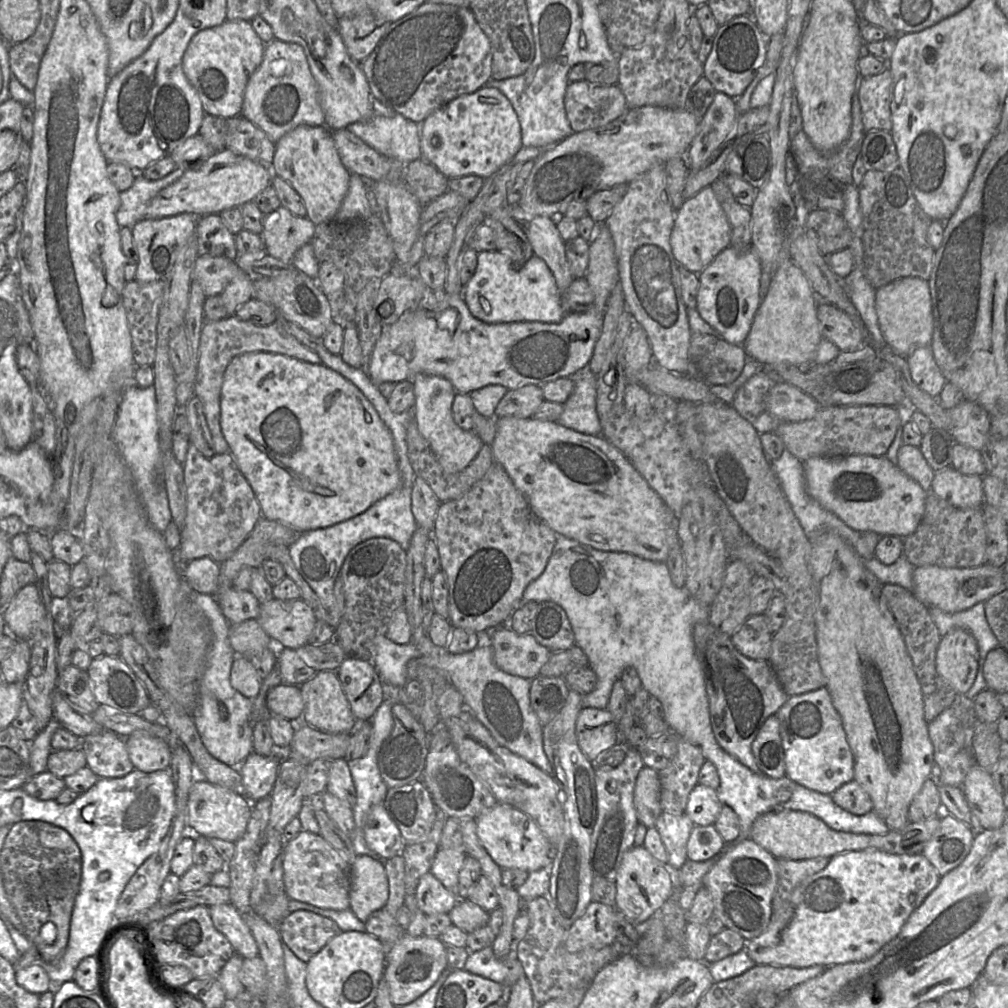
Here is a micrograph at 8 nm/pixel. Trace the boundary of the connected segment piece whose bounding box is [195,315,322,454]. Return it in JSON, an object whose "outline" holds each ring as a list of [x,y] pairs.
{"outline":[[[230,315],[217,321],[205,320],[201,329],[195,395],[202,401],[216,454],[230,452],[221,430],[221,391],[224,374],[234,357],[247,352],[273,352],[313,364],[322,363],[315,351],[300,343],[284,329],[279,321],[268,326],[257,326],[251,322],[241,320],[236,315]]]}

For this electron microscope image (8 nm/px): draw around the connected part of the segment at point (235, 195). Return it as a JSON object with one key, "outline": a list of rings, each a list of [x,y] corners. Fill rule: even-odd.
{"outline":[[[229,149],[214,153],[198,168],[186,170],[175,182],[160,190],[146,208],[144,218],[159,219],[181,213],[196,217],[219,214],[229,208],[240,208],[271,185],[270,168]]]}

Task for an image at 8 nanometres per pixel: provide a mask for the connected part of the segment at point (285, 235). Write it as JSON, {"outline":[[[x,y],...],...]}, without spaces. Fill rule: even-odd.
{"outline":[[[280,206],[275,211],[263,214],[262,238],[265,251],[284,263],[291,263],[295,253],[310,243],[316,225],[306,216],[298,217]]]}

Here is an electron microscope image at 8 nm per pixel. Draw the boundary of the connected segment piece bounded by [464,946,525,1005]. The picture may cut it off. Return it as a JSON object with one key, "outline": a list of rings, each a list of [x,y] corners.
{"outline":[[[492,946],[471,952],[464,970],[504,985],[503,1000],[498,1002],[504,1005],[509,997],[509,988],[525,976],[524,968],[514,952],[506,958],[498,958]]]}

